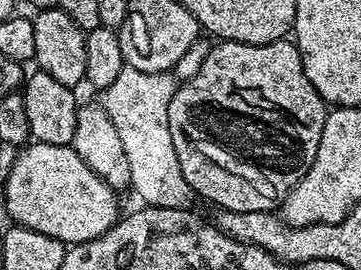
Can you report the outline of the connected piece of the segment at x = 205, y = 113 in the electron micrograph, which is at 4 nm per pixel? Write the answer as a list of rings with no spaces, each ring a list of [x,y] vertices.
[[[219,41],[211,45],[200,72],[175,89],[172,104],[168,104],[168,132],[172,132],[180,172],[197,197],[207,198],[218,210],[270,212],[281,207],[288,192],[312,168],[327,113],[328,104],[308,80],[293,41],[255,46]]]

